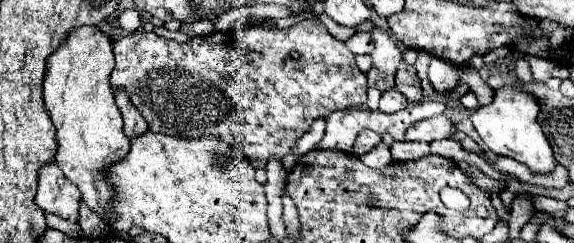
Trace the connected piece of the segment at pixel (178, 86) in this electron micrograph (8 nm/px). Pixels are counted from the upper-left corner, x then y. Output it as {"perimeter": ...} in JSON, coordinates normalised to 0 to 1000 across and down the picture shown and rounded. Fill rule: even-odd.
{"perimeter":[[[545,74],[545,82],[528,82],[524,99],[514,99],[507,115],[497,115],[497,123],[462,123],[462,115],[434,115],[434,123],[420,123],[420,132],[371,132],[364,148],[343,148],[343,156],[333,156],[329,173],[305,173],[305,165],[294,165],[294,156],[284,156],[284,148],[274,148],[270,132],[249,132],[249,123],[239,123],[235,140],[225,140],[225,148],[214,148],[207,173],[200,173],[200,280],[197,280],[197,305],[193,305],[193,346],[197,362],[221,362],[232,428],[249,461],[256,510],[260,510],[260,535],[267,543],[284,543],[284,551],[294,551],[294,560],[319,560],[319,568],[350,568],[350,560],[361,560],[361,551],[371,551],[371,560],[385,560],[389,576],[395,576],[399,593],[406,593],[409,609],[420,617],[420,634],[427,650],[437,658],[437,675],[444,691],[451,683],[462,683],[465,658],[472,642],[483,642],[483,650],[497,650],[507,609],[514,601],[517,568],[524,568],[545,510],[549,486],[556,477],[570,477],[577,469],[580,453],[601,453],[601,444],[625,444],[639,420],[639,395],[636,395],[636,370],[639,370],[639,313],[622,280],[618,263],[618,222],[601,189],[601,173],[580,156],[570,115],[563,107],[559,82]],[[389,305],[402,305],[402,337],[392,337],[389,329]]]}

